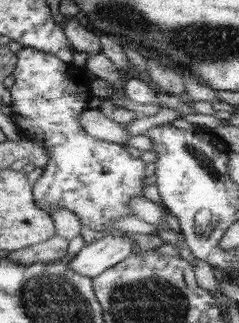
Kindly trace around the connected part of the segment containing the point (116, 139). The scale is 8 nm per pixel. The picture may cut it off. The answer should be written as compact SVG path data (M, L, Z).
M87 109L78 118L79 124L86 133L89 133L95 140L99 139L110 143L121 143L127 146L130 137L125 133L123 124L106 117L105 111L99 109Z

